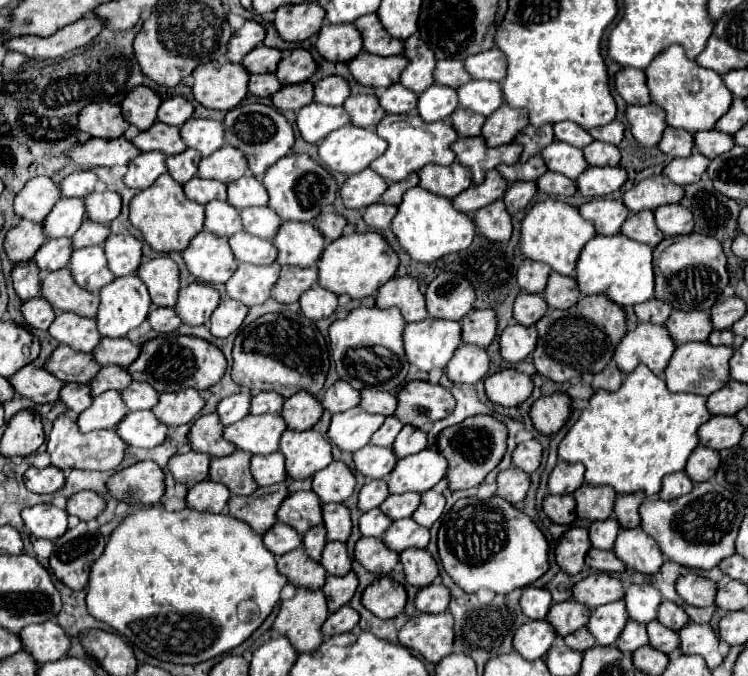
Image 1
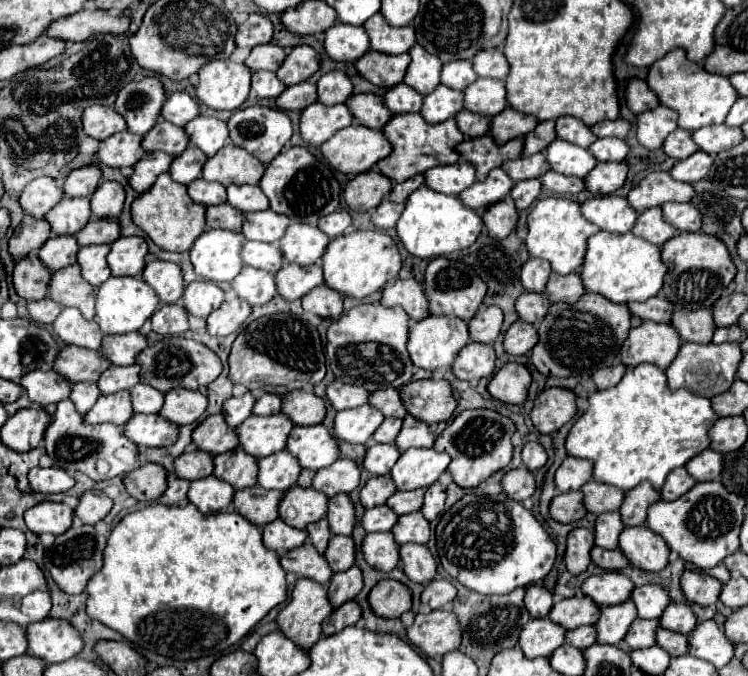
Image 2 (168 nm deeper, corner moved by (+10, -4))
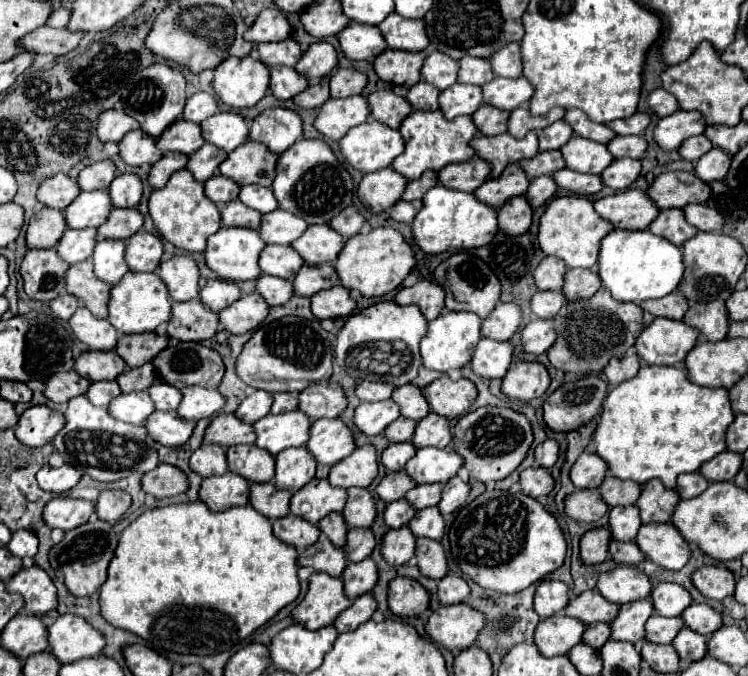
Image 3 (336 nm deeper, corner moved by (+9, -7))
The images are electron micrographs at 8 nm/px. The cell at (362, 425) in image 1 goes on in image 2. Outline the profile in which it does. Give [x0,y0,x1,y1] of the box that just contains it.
[334,405,384,445]

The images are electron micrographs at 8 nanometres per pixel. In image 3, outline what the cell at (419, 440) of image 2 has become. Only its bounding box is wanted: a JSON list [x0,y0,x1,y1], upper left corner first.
[411,412,453,448]

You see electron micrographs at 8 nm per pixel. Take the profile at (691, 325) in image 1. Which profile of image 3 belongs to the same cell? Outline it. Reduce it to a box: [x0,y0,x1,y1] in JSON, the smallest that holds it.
[685,300,729,342]

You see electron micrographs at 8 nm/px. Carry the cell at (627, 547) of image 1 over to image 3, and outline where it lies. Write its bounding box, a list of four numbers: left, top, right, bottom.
[635,522,691,570]

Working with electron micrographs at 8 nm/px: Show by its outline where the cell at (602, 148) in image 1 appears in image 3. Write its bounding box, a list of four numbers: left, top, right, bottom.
[607,136,647,158]

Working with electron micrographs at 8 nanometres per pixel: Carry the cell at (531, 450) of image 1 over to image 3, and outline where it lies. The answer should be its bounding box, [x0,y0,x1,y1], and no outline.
[535,438,559,468]

